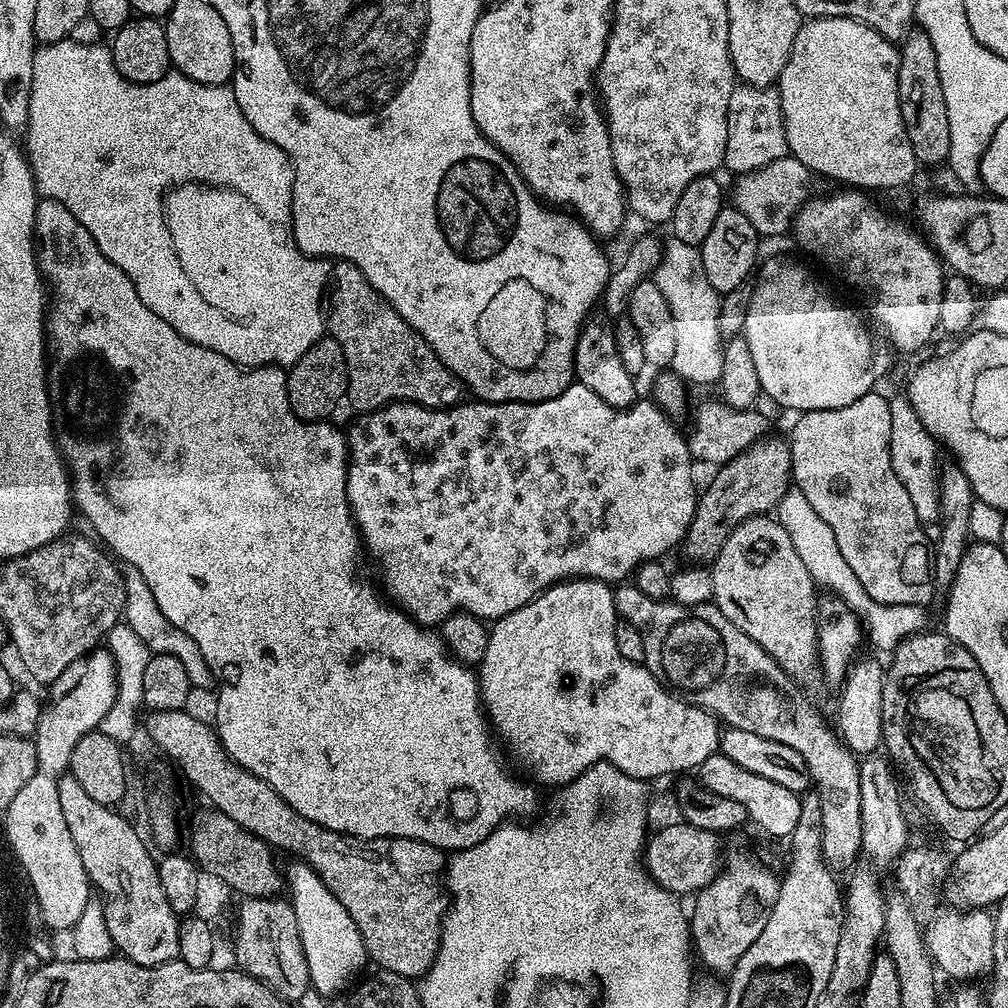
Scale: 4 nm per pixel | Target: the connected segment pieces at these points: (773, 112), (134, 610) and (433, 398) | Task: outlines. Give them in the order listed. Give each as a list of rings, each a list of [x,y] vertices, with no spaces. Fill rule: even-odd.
[[[737,83],[730,94],[723,167],[736,172],[732,174],[755,174],[786,155],[789,151],[779,91],[772,86],[759,88],[753,84]]]
[[[127,565],[123,569],[124,574],[124,589],[126,590],[127,600],[124,607],[124,620],[138,637],[144,641],[153,655],[158,653],[172,654],[178,658],[186,669],[187,677],[193,689],[210,690],[215,689],[217,685],[217,677],[212,670],[210,663],[205,659],[201,650],[198,649],[198,644],[184,630],[179,630],[178,626],[174,626],[172,622],[158,607],[158,602],[154,599],[153,591],[150,590],[149,584],[142,577],[141,572],[132,565]]]
[[[340,262],[330,272],[330,296],[332,292],[332,305],[326,308],[326,328],[331,339],[342,346],[342,354],[346,358],[346,370],[348,371],[348,395],[347,403],[352,403],[357,408],[357,413],[367,414],[385,408],[387,404],[407,402],[409,404],[420,404],[424,408],[450,408],[461,403],[462,385],[460,379],[453,374],[448,367],[434,354],[434,350],[408,325],[370,286],[366,274],[358,270],[358,266],[347,262]]]

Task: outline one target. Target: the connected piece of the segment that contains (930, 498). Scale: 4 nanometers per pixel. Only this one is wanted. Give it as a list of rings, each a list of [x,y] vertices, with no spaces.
[[[907,395],[892,396],[888,401],[892,415],[892,437],[890,438],[890,454],[892,455],[892,469],[894,474],[906,486],[906,494],[910,494],[910,502],[914,502],[914,510],[921,522],[933,522],[941,519],[940,515],[940,470],[936,464],[937,441],[922,426],[918,414]]]

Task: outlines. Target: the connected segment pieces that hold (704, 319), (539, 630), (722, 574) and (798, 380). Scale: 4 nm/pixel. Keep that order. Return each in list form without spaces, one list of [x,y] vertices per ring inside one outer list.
[[[668,238],[668,241],[665,239],[654,279],[658,290],[662,290],[662,298],[666,298],[670,306],[670,314],[674,314],[675,349],[671,371],[689,385],[715,385],[722,374],[724,357],[718,326],[721,293],[716,292],[706,278],[699,247],[678,242],[675,238]]]
[[[587,578],[561,580],[551,584],[548,589],[535,596],[530,602],[526,602],[526,606],[501,616],[499,620],[491,625],[488,641],[486,642],[486,654],[478,666],[482,707],[491,727],[494,729],[495,735],[499,739],[501,736],[508,743],[509,750],[526,767],[532,768],[533,778],[531,777],[531,779],[533,781],[541,780],[544,784],[556,784],[555,786],[571,784],[592,764],[605,760],[614,766],[618,766],[618,770],[622,770],[634,778],[645,782],[653,782],[652,780],[658,779],[659,776],[672,776],[675,772],[684,772],[680,774],[691,773],[688,772],[691,768],[706,763],[708,759],[709,763],[720,752],[722,728],[717,717],[713,716],[705,708],[699,708],[697,704],[689,704],[687,700],[673,694],[643,664],[626,662],[626,658],[622,658],[622,654],[618,654],[618,642],[614,642],[614,630],[618,623],[618,617],[612,593],[613,589],[602,580]]]
[[[765,514],[751,516],[729,531],[726,542],[722,542],[722,550],[718,550],[715,560],[710,565],[713,580],[711,603],[715,604],[742,634],[754,638],[766,654],[780,667],[789,681],[797,685],[812,684],[821,679],[820,662],[816,634],[818,631],[818,604],[816,593],[818,587],[813,582],[810,571],[799,558],[790,540],[790,535],[776,518]]]
[[[776,256],[763,264],[764,261],[754,280],[750,310],[744,315],[742,333],[750,346],[750,355],[754,357],[761,393],[784,408],[797,408],[797,413],[803,414],[850,406],[850,402],[858,402],[858,398],[873,391],[880,376],[886,375],[892,364],[893,353],[889,345],[879,344],[868,333],[869,325],[860,321],[859,314],[824,292],[823,286],[815,284],[811,274],[798,261]]]

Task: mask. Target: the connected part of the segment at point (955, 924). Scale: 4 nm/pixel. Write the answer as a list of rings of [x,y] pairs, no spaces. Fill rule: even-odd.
[[[956,910],[944,912],[932,920],[932,925],[924,928],[924,944],[932,955],[932,962],[941,973],[953,976],[960,982],[972,982],[983,972],[991,973],[994,962],[995,919],[984,910]]]

